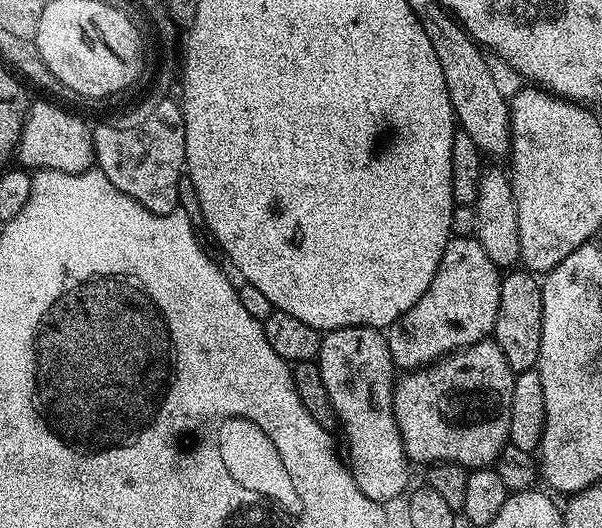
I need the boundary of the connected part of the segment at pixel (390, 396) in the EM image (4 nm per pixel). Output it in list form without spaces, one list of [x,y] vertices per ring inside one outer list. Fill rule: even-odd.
[[[373,326],[328,330],[322,335],[317,361],[325,392],[329,392],[335,409],[338,433],[343,433],[347,445],[345,461],[357,488],[369,500],[390,504],[408,489],[409,459],[403,447],[403,431],[395,416],[397,367],[389,352],[386,333]]]

